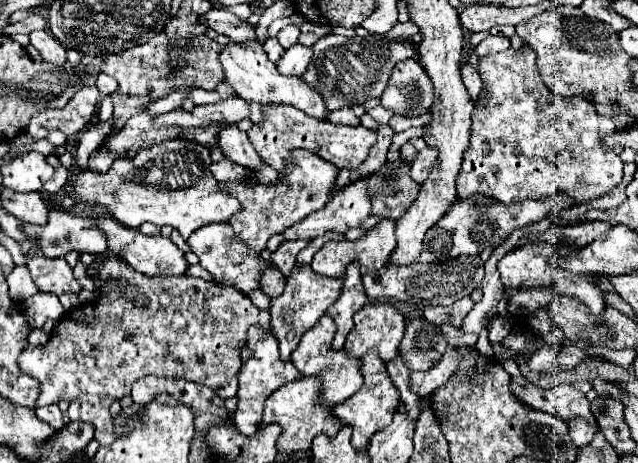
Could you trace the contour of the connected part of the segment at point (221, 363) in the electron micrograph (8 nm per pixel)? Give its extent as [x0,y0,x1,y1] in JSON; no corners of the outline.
[18,259,270,445]

